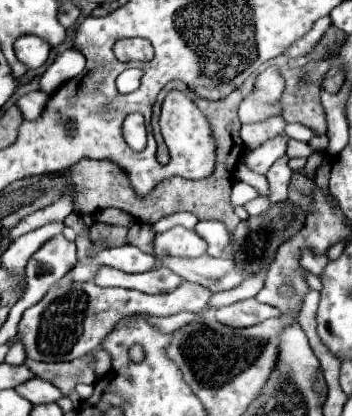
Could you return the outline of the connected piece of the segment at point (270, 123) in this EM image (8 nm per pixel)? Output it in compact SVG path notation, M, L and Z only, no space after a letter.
M277 115L277 117L269 117L265 121L259 123L251 123L251 125L241 125L241 139L247 147L259 147L261 143L277 137L279 133L283 133L283 127L287 125L287 121Z

